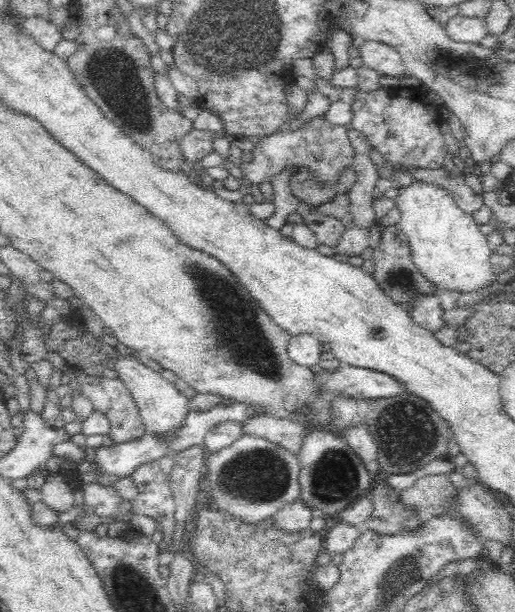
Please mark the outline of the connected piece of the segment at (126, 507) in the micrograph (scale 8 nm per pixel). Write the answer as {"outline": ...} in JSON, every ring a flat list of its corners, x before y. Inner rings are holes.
{"outline":[[96,481,89,484,75,485,75,489,81,489,84,493,83,507,89,515,95,514,100,517,115,515,114,520,130,521,135,512,133,502,122,502,114,485,102,486]]}

